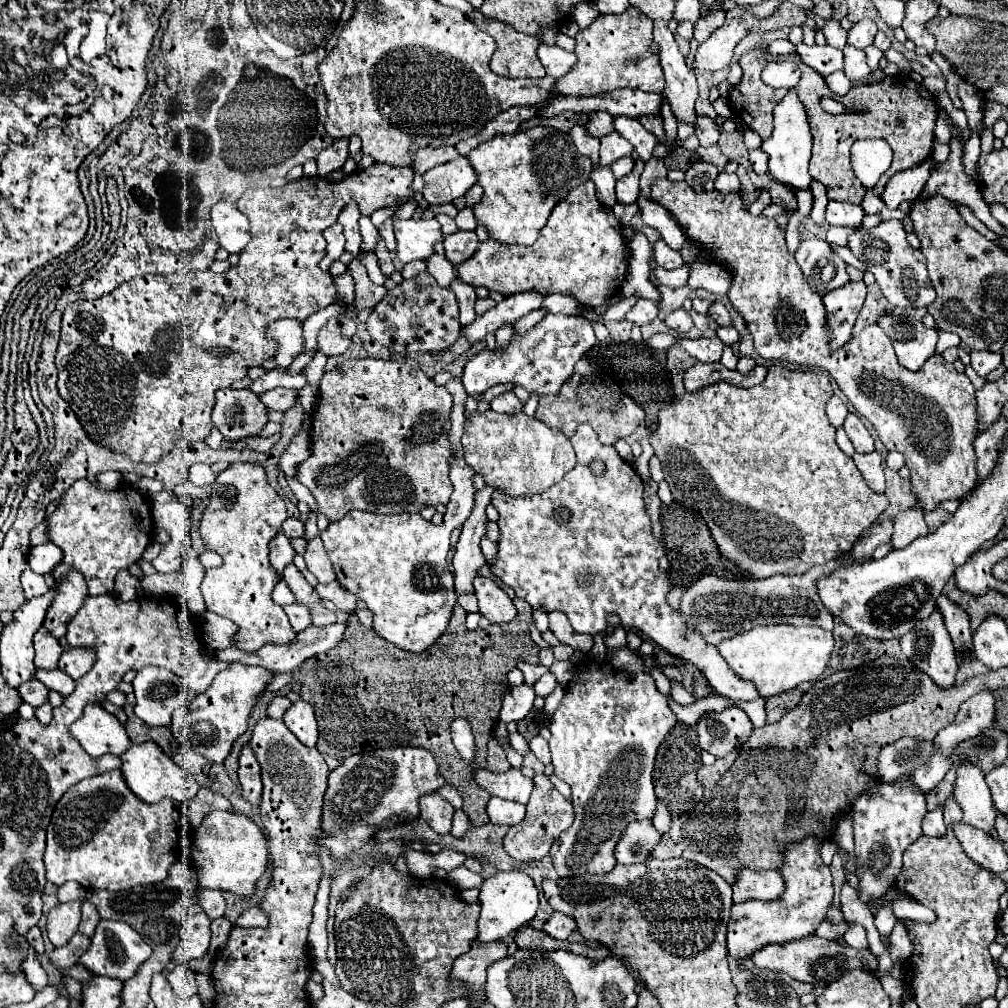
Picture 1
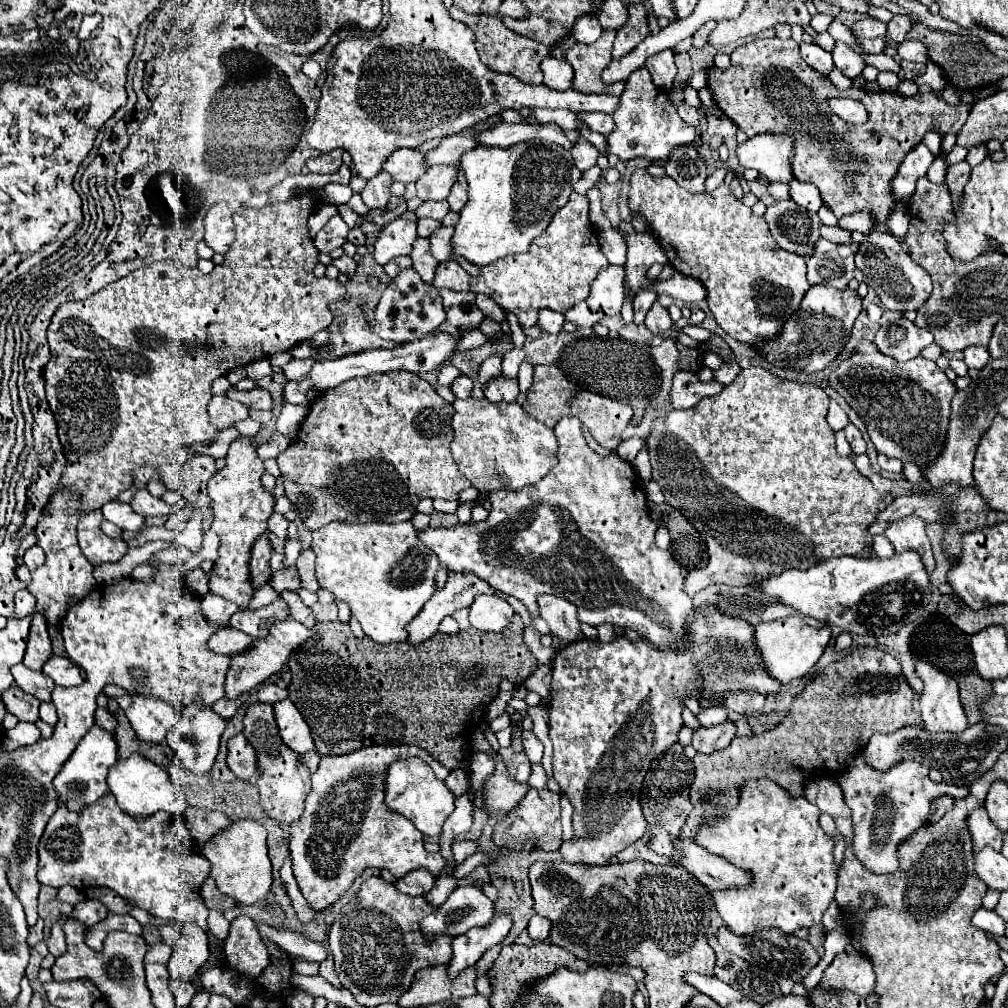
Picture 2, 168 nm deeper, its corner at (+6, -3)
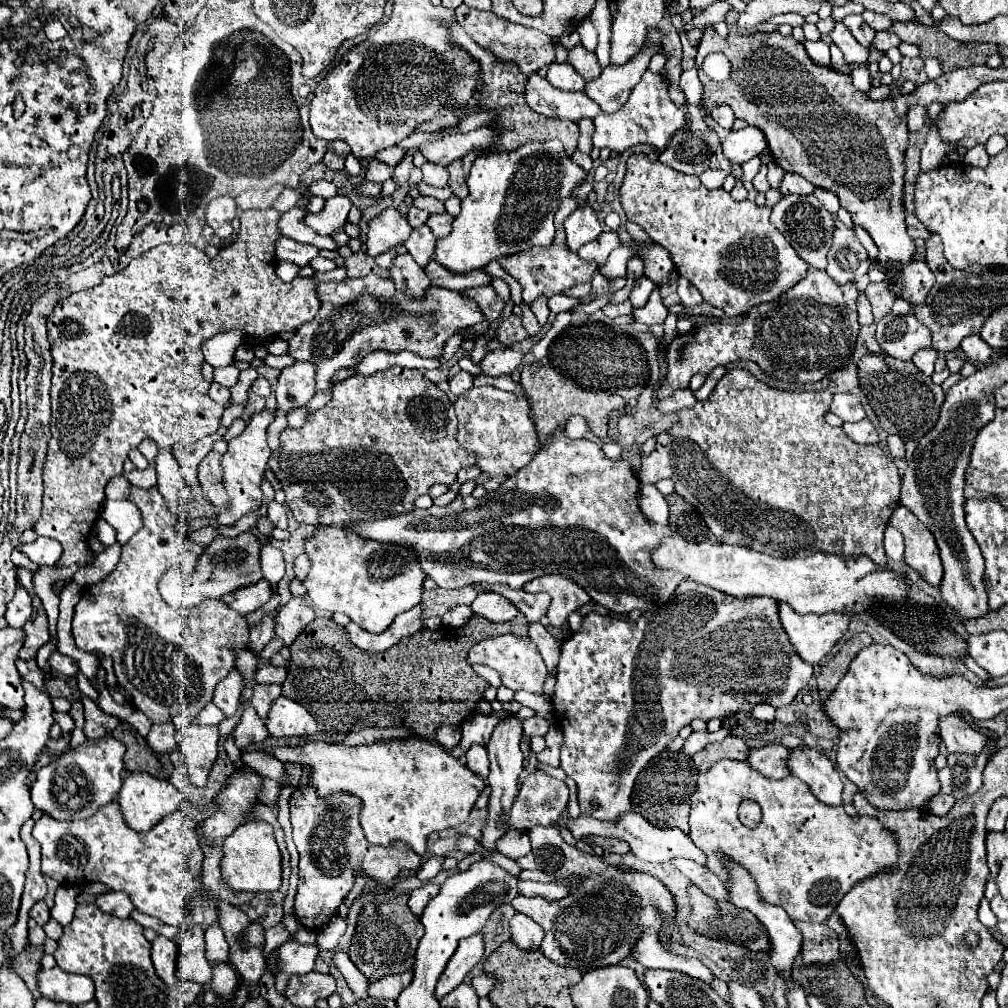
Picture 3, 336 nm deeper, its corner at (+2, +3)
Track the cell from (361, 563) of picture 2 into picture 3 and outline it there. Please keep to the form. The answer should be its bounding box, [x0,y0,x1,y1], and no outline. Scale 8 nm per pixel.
[302,526,426,632]

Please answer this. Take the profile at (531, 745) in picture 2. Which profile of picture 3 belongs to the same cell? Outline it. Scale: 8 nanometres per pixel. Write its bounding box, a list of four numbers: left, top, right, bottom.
[524,716,552,738]

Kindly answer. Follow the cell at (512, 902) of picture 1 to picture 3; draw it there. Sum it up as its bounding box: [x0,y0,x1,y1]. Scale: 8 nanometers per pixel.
[434,936,484,1000]

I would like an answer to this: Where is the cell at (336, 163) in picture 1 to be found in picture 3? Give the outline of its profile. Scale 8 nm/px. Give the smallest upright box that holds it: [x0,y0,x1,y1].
[324,140,350,170]

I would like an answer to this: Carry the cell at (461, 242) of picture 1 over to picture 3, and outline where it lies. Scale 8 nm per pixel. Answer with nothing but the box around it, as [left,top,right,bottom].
[426,212,454,238]

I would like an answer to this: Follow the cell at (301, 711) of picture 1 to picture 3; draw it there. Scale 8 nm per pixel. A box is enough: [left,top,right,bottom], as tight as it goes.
[266,696,316,738]

